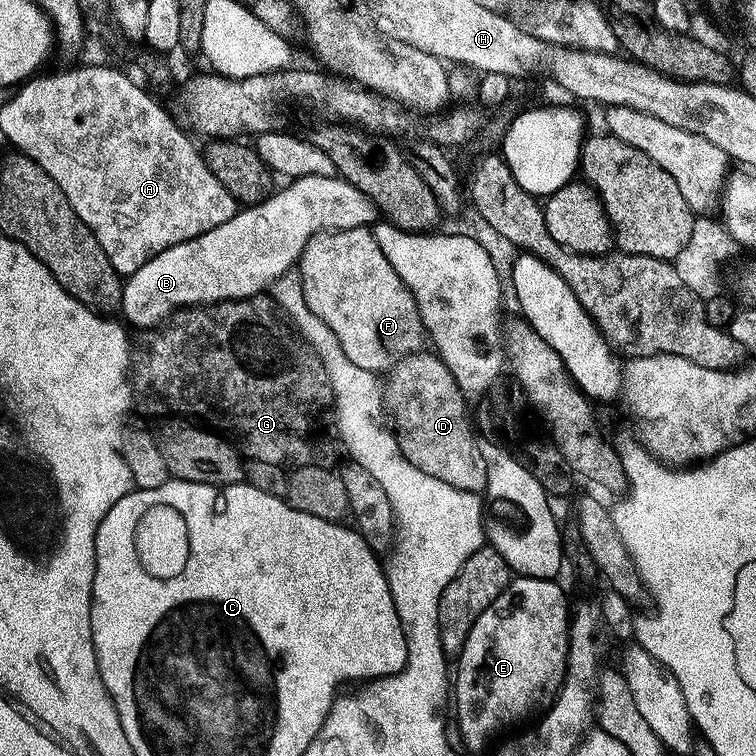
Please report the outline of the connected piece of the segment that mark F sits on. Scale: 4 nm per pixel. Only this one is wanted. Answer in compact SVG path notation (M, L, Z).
M367 227L319 232L310 237L300 253L299 272L303 307L334 330L358 366L387 374L395 364L425 347L426 329L411 290L395 273Z

